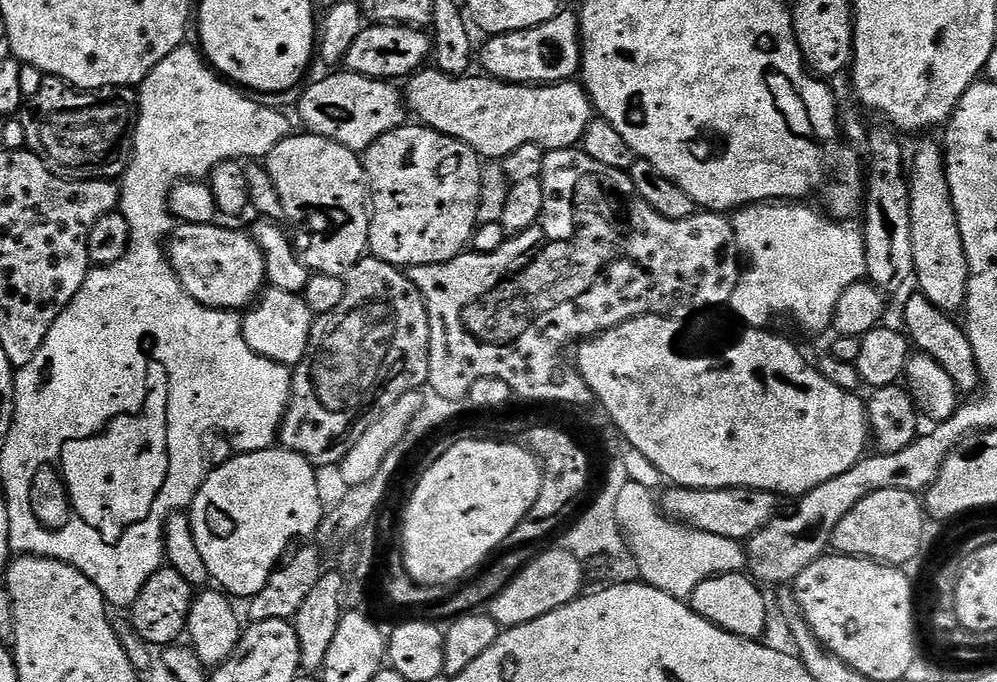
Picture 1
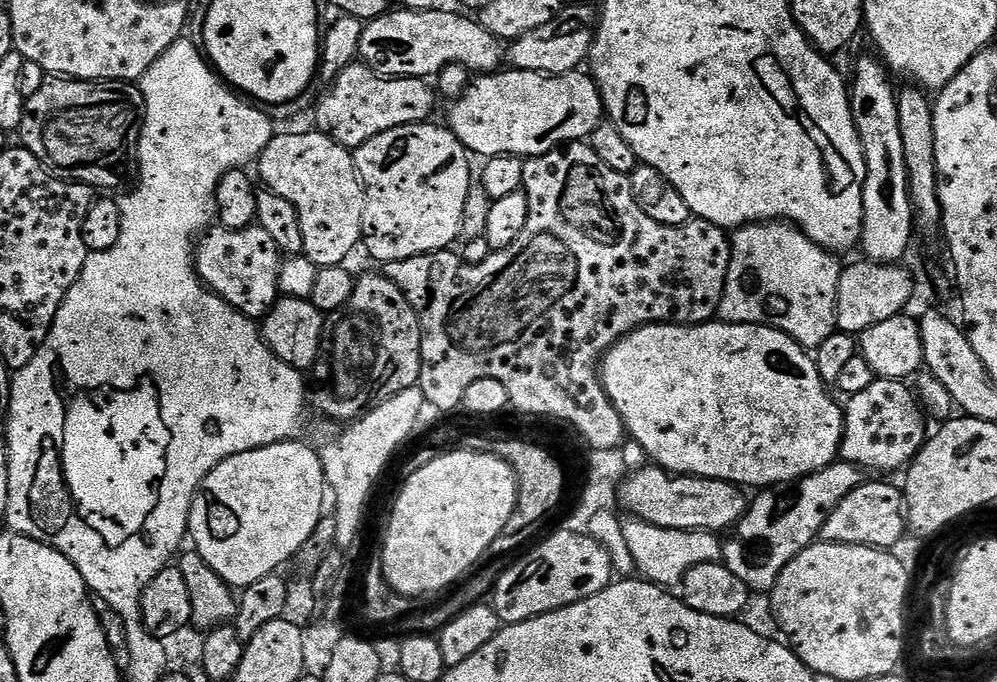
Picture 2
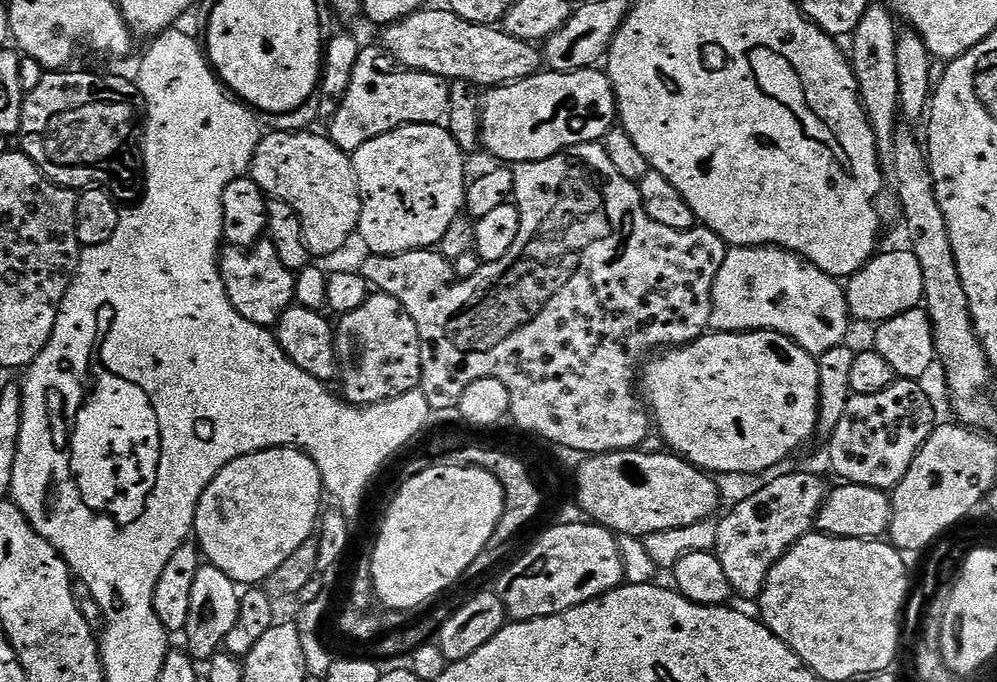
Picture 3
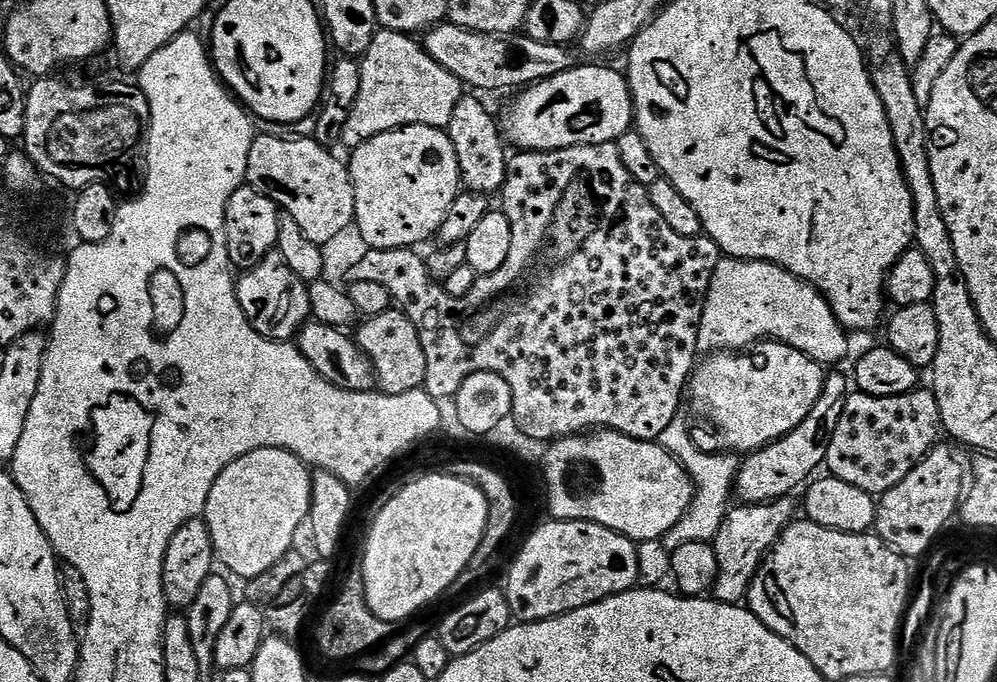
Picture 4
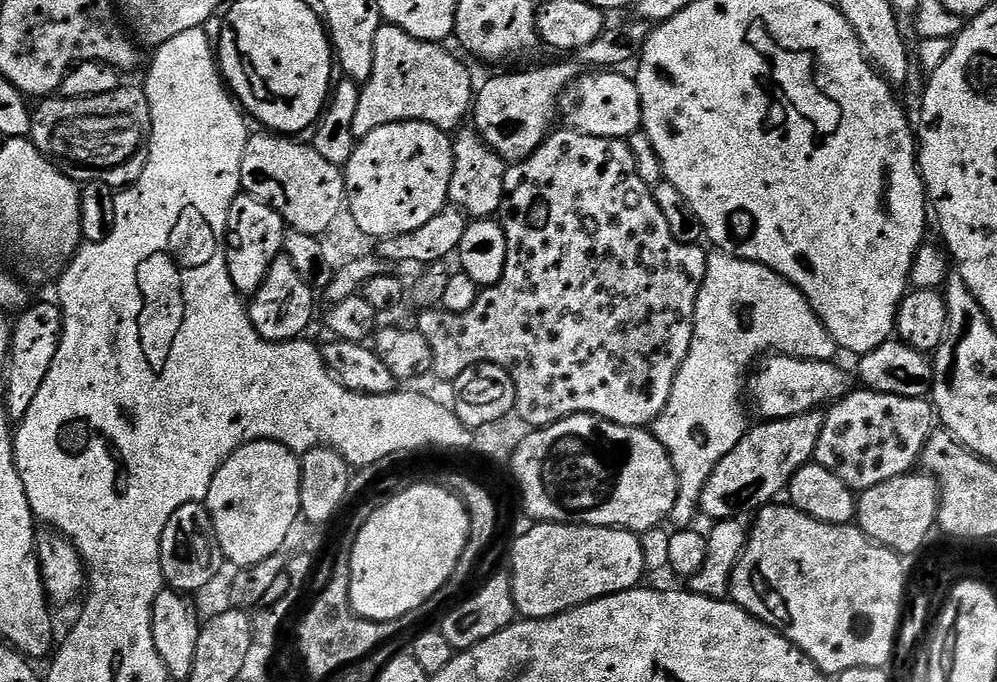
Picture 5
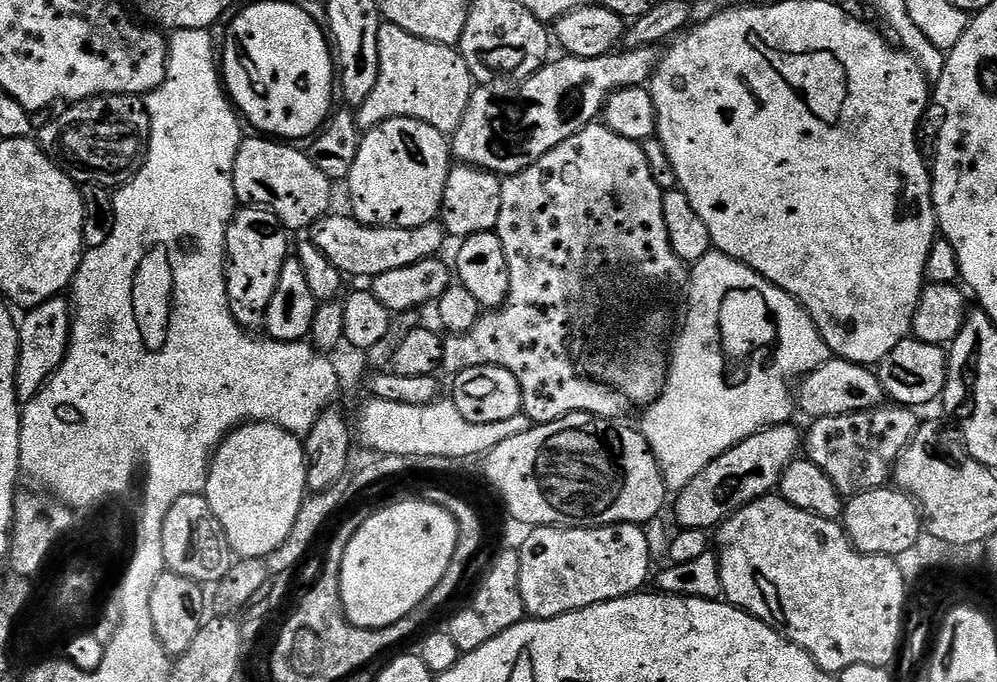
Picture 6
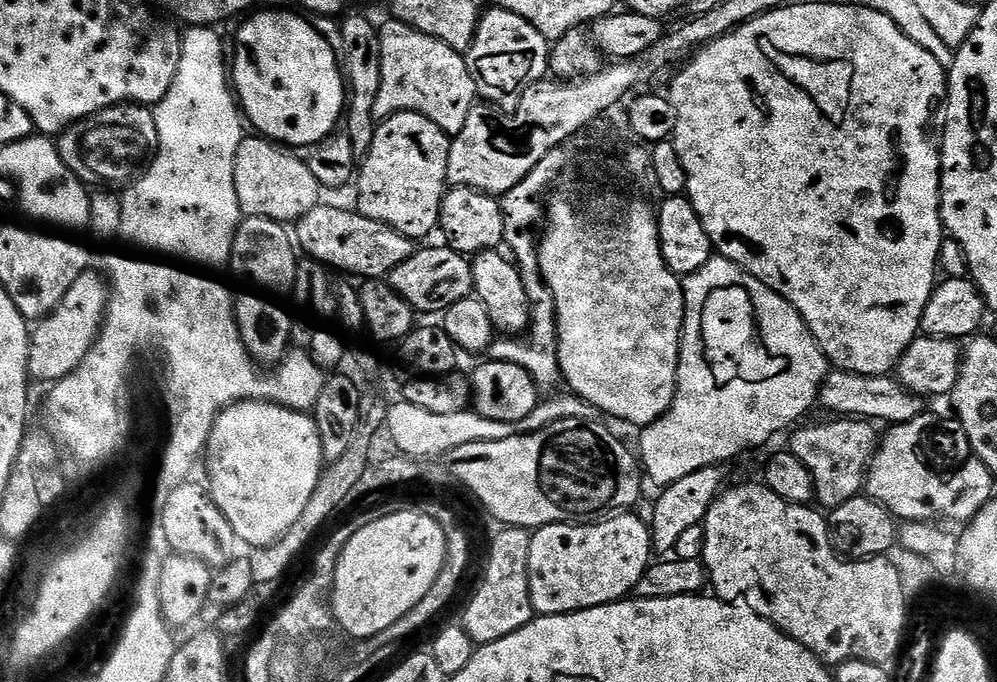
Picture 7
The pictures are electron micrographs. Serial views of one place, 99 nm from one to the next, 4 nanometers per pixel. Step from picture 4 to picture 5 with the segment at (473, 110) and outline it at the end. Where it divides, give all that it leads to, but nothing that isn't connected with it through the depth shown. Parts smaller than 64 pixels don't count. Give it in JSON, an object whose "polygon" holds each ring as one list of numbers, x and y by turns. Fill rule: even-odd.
{"polygon":[[464,126,455,133,452,142,452,173,448,204,461,208,472,220,486,220,495,217,504,207,504,187,510,164,493,152,480,137,475,127],[468,127,468,128,467,128]]}

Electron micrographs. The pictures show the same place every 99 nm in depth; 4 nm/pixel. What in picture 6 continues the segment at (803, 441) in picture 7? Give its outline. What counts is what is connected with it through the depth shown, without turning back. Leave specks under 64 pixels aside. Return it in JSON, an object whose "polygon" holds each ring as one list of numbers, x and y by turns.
{"polygon":[[881,406,854,414,812,420,806,428,806,456,834,482,841,496,851,498,866,490,883,488,893,479,904,447,914,438,917,413,903,406]]}

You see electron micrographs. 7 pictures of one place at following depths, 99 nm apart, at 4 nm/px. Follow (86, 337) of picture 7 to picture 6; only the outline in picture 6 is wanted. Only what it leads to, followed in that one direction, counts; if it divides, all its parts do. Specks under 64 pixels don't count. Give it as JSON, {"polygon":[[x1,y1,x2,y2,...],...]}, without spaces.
{"polygon":[[58,295,37,308,27,309,23,316,24,321,21,319,18,324,20,360,16,363,16,399,27,402,40,393,62,366,68,353,68,342,72,339,74,308,63,295]]}

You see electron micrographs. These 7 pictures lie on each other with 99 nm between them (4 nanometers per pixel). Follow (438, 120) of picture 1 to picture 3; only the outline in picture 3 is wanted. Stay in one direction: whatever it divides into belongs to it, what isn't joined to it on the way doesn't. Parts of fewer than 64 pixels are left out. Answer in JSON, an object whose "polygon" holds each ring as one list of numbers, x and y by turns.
{"polygon":[[599,67,579,68,573,72,541,70,525,80,485,91,480,110,480,131,483,151,497,156,497,161,508,166,550,158,579,144,594,144,603,141,604,135,617,123,616,95,608,80,607,71]]}

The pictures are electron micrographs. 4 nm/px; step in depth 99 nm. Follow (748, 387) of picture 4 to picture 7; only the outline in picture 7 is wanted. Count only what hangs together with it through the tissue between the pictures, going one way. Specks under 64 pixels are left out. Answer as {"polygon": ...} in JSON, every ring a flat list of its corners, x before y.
{"polygon":[[839,370,829,371,828,376,824,380,824,385,820,388,820,398,818,401,819,407,822,409,825,408,826,411,832,412,828,414,835,414,840,418,859,418,861,420,871,420,873,422,881,422,880,420,885,420,885,425,891,426,894,424,905,424,906,422,914,422,914,418,918,418,919,416,925,415,926,408,924,408,924,404,926,404,925,397,915,396,913,392,910,390,906,390,900,385,899,379,893,378,891,375,887,376,863,376,862,374,854,374,853,372,842,372]]}

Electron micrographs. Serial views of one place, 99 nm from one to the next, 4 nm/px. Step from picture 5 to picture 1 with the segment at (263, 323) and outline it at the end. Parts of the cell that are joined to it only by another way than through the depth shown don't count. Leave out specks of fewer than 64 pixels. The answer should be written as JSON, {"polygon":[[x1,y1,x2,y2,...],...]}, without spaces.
{"polygon":[[220,222,181,223,173,227,166,244,166,255,186,294,208,308,247,310,260,299,268,284,266,258,258,242,247,231,223,228]]}

